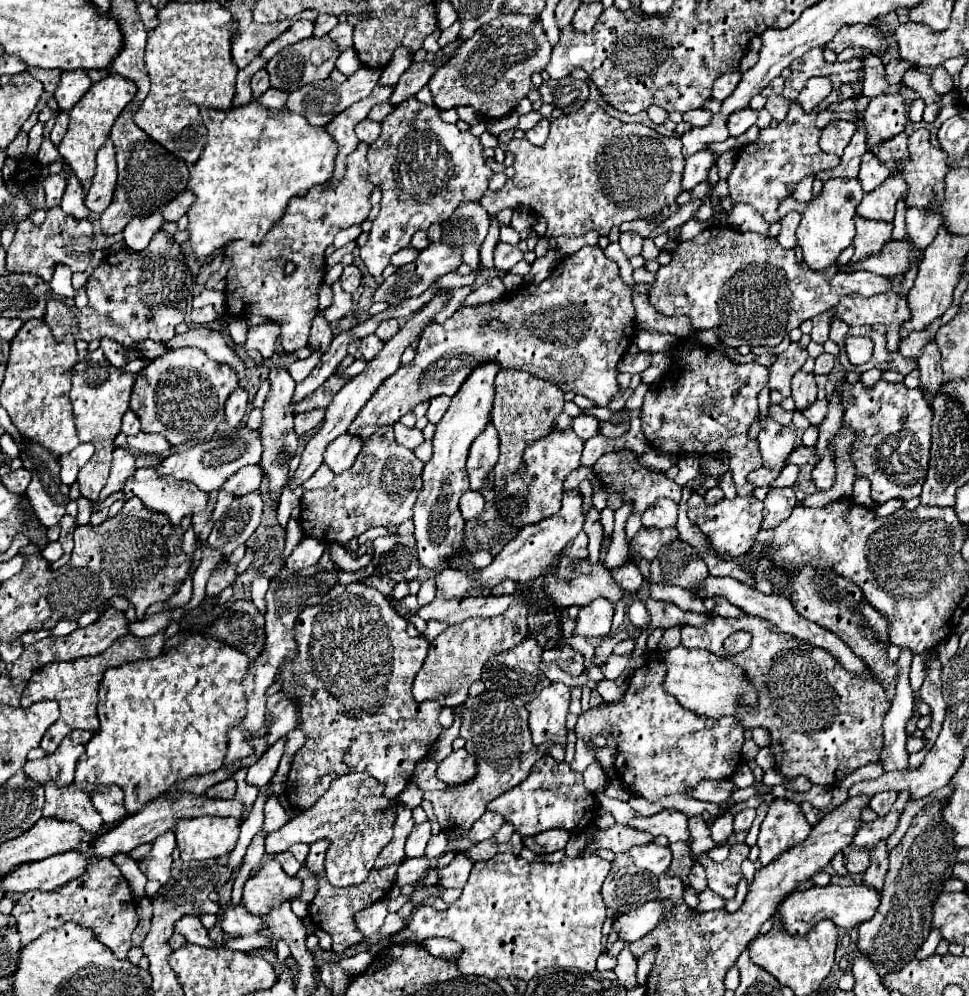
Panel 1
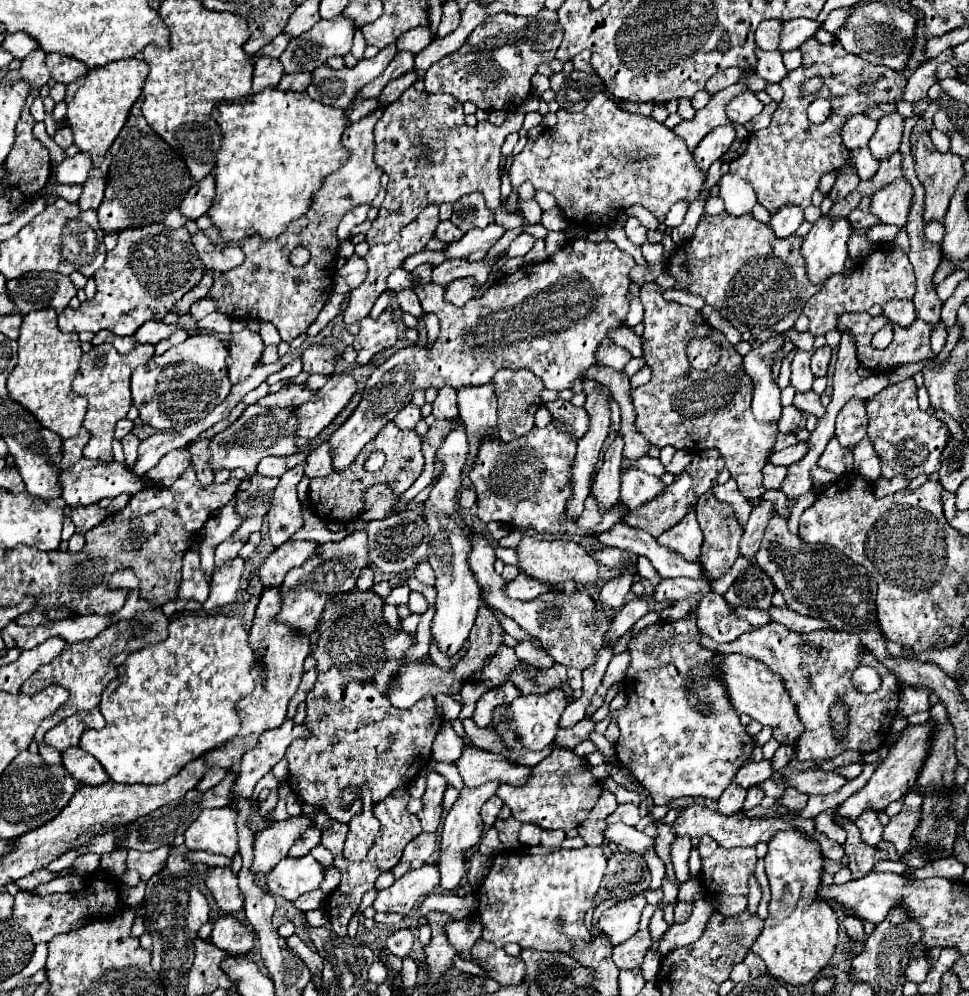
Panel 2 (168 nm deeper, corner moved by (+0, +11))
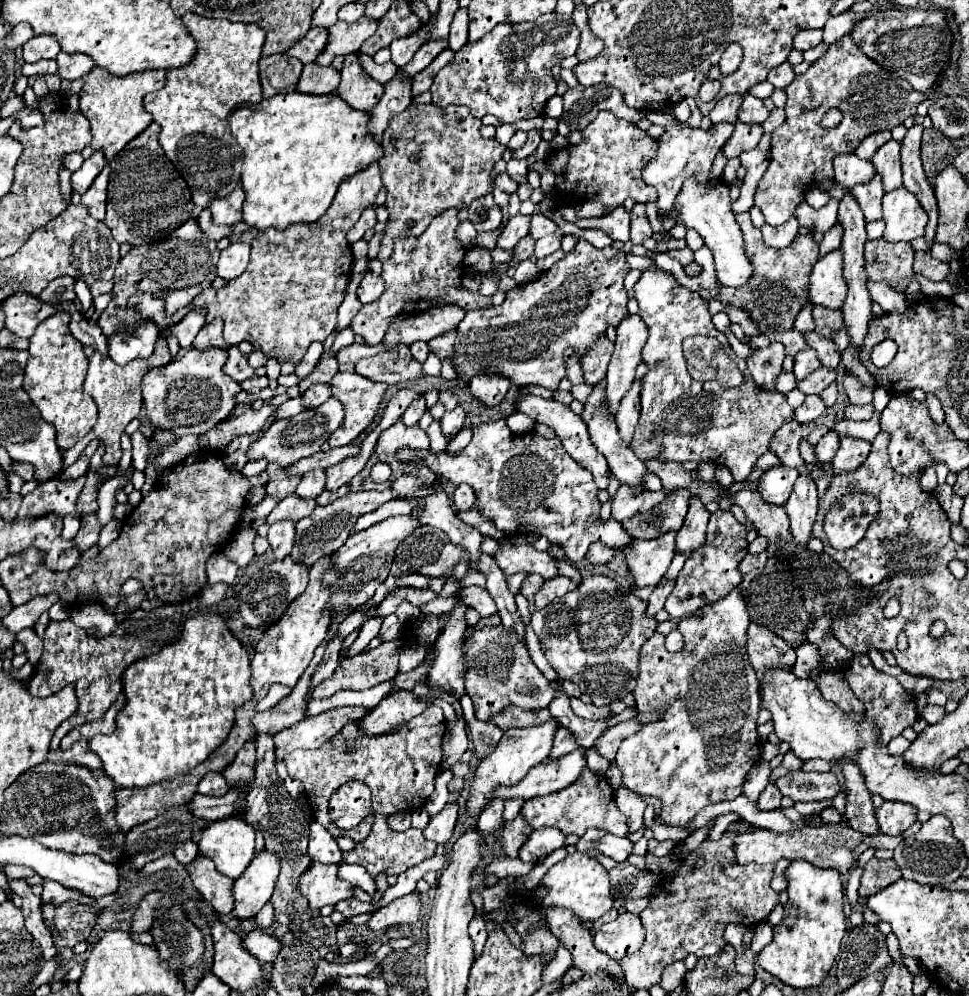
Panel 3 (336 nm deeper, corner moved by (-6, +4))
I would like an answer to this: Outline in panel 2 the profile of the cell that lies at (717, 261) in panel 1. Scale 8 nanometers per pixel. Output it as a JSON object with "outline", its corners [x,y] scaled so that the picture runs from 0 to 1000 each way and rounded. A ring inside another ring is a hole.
{"outline":[[[744,214],[738,218],[725,218],[711,244],[703,246],[688,260],[688,274],[697,280],[695,290],[705,290],[728,300],[740,312],[746,312],[746,320],[759,328],[765,336],[775,334],[777,338],[787,330],[798,330],[802,334],[812,334],[818,330],[822,318],[829,314],[829,308],[837,296],[847,292],[847,284],[837,284],[831,272],[831,260],[827,256],[827,238],[816,236],[804,240],[794,226],[781,222],[775,214],[759,218]]]}

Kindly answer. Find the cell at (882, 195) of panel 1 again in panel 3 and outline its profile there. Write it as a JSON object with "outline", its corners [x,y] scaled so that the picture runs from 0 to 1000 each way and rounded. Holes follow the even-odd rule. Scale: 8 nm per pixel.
{"outline":[[[928,189],[911,197],[911,221],[915,223],[911,233],[915,243],[940,243],[955,235],[959,219],[946,199],[938,191]]]}

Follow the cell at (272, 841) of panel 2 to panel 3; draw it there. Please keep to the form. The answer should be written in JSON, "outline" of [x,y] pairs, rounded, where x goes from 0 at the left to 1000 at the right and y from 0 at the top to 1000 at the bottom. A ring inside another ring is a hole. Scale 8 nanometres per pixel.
{"outline":[[[269,853],[261,861],[257,871],[249,878],[249,882],[243,884],[240,888],[243,912],[238,918],[245,924],[265,920],[265,916],[278,906],[288,880],[288,871],[290,871],[288,859]]]}

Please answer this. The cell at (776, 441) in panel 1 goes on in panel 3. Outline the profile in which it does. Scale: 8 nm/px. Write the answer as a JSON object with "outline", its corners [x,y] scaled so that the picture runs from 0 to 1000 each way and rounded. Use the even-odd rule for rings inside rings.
{"outline":[[[796,343],[789,349],[775,349],[775,355],[769,359],[769,363],[779,386],[798,392],[800,380],[806,373],[808,359],[810,359],[810,347],[804,343]]]}

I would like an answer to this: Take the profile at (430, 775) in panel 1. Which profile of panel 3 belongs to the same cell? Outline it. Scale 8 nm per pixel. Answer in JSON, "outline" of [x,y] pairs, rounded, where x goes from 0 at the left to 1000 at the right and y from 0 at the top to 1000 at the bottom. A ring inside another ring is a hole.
{"outline":[[[461,807],[445,825],[443,829],[437,833],[439,841],[451,845],[451,847],[461,847],[467,841],[467,833],[470,833],[470,825],[472,825],[472,807]]]}

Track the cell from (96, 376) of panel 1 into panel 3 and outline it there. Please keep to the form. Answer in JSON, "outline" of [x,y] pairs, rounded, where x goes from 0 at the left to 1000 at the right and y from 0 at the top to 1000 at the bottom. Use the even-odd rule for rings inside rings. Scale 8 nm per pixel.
{"outline":[[[166,337],[162,341],[162,347],[160,347],[160,353],[154,357],[154,359],[141,359],[129,367],[123,367],[119,365],[112,357],[106,357],[104,353],[96,353],[96,357],[92,359],[92,373],[90,373],[90,380],[88,380],[88,386],[86,386],[86,394],[92,396],[100,410],[102,410],[102,422],[98,426],[98,430],[94,432],[96,440],[102,440],[110,454],[106,456],[106,464],[110,468],[121,468],[123,462],[125,462],[125,450],[123,450],[123,440],[129,432],[129,428],[143,418],[146,414],[146,408],[148,408],[148,400],[146,400],[146,380],[158,371],[158,369],[164,369],[164,367],[172,367],[176,363],[176,355],[174,355],[174,349],[172,349],[172,341],[170,337]]]}

